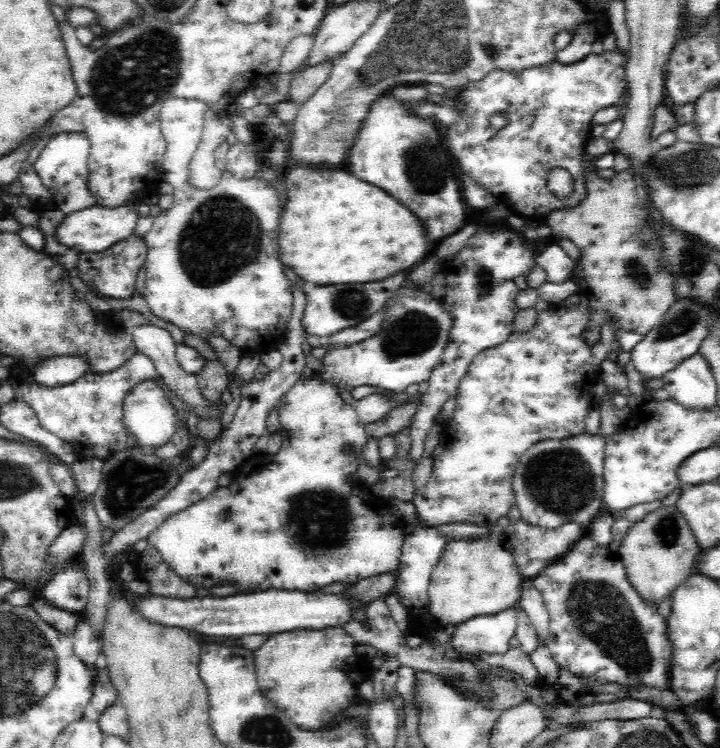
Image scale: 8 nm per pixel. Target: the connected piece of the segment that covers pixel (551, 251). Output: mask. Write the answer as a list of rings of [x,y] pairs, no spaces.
[[[557,244],[544,248],[535,264],[546,272],[546,281],[560,284],[572,277],[576,261]]]

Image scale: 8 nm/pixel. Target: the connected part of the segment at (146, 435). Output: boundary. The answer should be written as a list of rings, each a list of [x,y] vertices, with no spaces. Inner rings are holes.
[[[144,380],[144,382],[132,386],[122,402],[122,422],[129,434],[131,446],[146,449],[150,446],[163,446],[178,430],[178,426],[180,426],[178,421],[181,419],[177,414],[176,407],[170,404],[164,391],[154,380]]]

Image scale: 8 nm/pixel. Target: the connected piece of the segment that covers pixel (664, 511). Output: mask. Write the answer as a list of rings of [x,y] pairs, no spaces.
[[[658,507],[628,530],[619,547],[619,557],[626,569],[626,576],[643,600],[660,602],[671,595],[696,568],[695,563],[703,550],[699,547],[685,515],[677,507]]]

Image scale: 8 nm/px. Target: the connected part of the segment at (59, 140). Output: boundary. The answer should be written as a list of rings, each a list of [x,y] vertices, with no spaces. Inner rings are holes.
[[[62,133],[54,135],[48,144],[41,150],[39,157],[34,162],[34,169],[42,179],[42,184],[49,190],[54,190],[53,196],[36,209],[39,215],[39,229],[44,233],[43,251],[50,258],[56,260],[65,270],[73,269],[79,262],[78,250],[68,248],[55,240],[55,227],[66,218],[67,214],[96,206],[96,199],[88,192],[86,185],[86,174],[88,169],[86,160],[89,156],[90,143],[86,135],[81,133]]]

